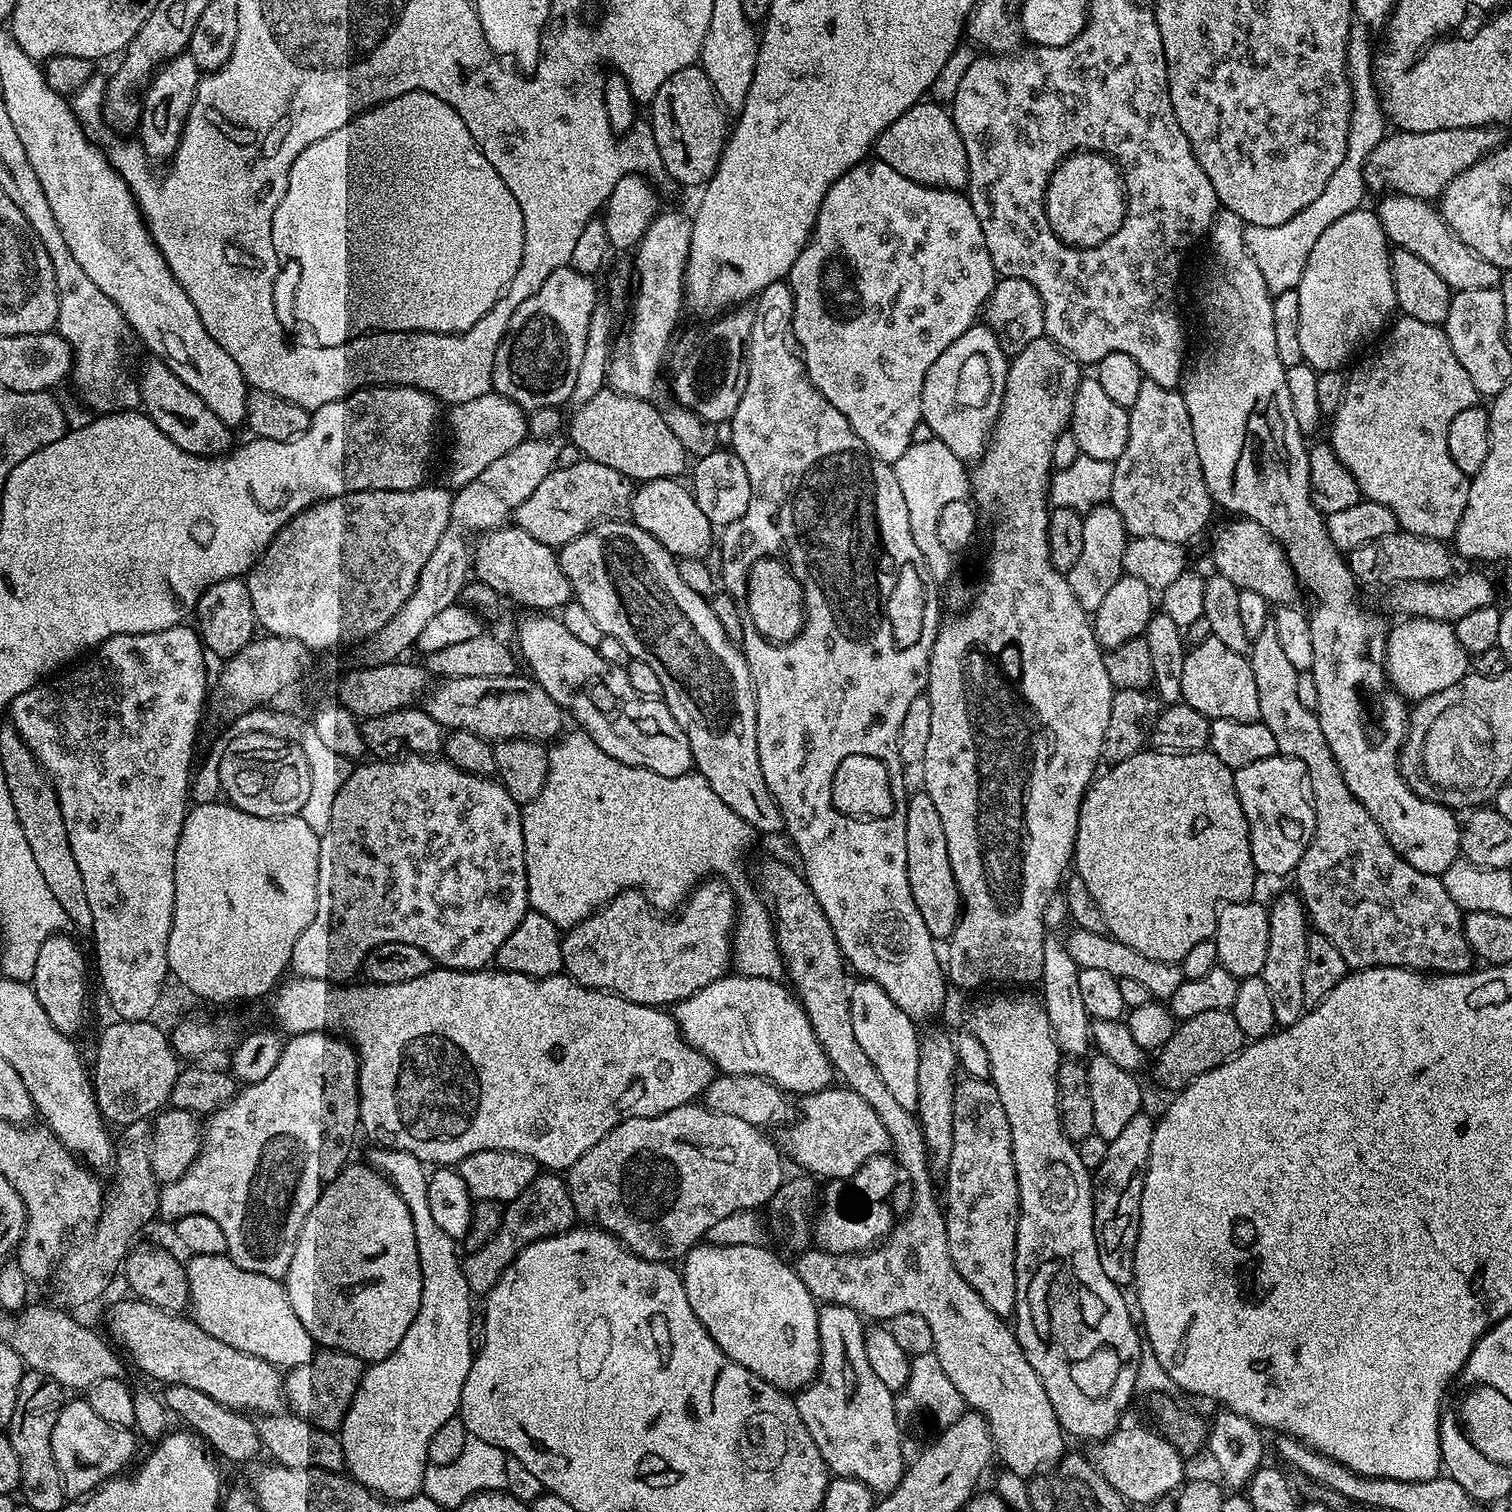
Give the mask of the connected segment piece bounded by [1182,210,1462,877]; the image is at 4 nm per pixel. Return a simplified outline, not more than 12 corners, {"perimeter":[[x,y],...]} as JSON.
{"perimeter":[[1217,211],[1182,384],[1213,505],[1312,595],[1322,734],[1390,846],[1441,877],[1457,813],[1400,773],[1390,624],[1312,501],[1273,293]]}

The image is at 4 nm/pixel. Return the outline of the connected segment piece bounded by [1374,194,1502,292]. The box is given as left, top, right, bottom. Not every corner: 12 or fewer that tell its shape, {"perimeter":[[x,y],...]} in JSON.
{"perimeter":[[1429,201],[1374,208],[1396,248],[1453,292],[1497,287],[1502,270],[1466,246]]}

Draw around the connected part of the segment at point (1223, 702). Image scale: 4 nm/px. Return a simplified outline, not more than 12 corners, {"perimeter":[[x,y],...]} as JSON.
{"perimeter":[[1211,635],[1186,651],[1182,700],[1257,722],[1251,659]]}

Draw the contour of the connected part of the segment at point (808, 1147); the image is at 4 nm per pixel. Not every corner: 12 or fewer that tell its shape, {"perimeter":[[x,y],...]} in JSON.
{"perimeter":[[851,1088],[799,1097],[783,1155],[848,1182],[887,1153],[882,1118]]}

